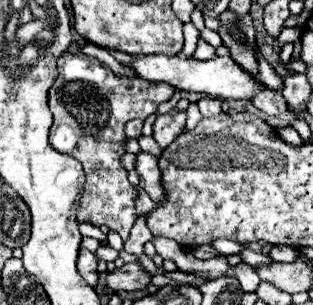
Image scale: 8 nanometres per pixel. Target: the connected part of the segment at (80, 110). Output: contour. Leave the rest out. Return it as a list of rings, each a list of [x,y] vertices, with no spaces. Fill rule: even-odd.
[[[64,55],[64,57],[70,57],[70,59],[64,59],[64,61],[62,61],[62,65],[60,65],[60,69],[58,69],[58,71],[60,71],[60,73],[58,73],[58,79],[54,81],[54,85],[52,85],[52,89],[50,89],[50,111],[52,111],[52,115],[54,115],[54,123],[52,123],[52,127],[50,127],[50,145],[52,145],[56,151],[60,151],[60,153],[72,155],[72,157],[78,159],[78,161],[82,163],[82,167],[84,167],[86,183],[84,183],[84,193],[82,193],[82,197],[80,197],[80,205],[78,205],[78,209],[76,209],[76,219],[78,219],[78,221],[88,221],[88,223],[92,223],[92,225],[106,225],[106,227],[110,227],[112,231],[118,231],[122,239],[126,239],[128,233],[130,233],[130,229],[132,229],[132,225],[134,225],[134,221],[136,221],[138,217],[136,217],[136,213],[134,213],[136,189],[134,189],[134,185],[130,185],[130,181],[128,181],[128,177],[126,177],[128,173],[126,173],[126,169],[124,169],[122,163],[120,163],[120,157],[126,153],[124,147],[122,147],[122,145],[124,145],[124,139],[126,139],[126,135],[124,135],[124,125],[126,125],[130,119],[146,119],[148,115],[152,115],[158,105],[164,103],[164,101],[168,101],[168,99],[172,97],[175,88],[170,87],[168,83],[150,83],[150,81],[144,81],[144,79],[140,79],[140,77],[118,77],[118,75],[112,73],[110,67],[106,67],[106,65],[102,65],[100,61],[96,61],[96,59],[92,59],[92,57],[86,57],[86,55],[82,55],[82,87],[80,87],[80,55]],[[88,87],[98,87],[98,91],[114,93],[114,95],[120,95],[120,97],[104,95],[104,93],[98,93],[98,91],[88,91]]]

